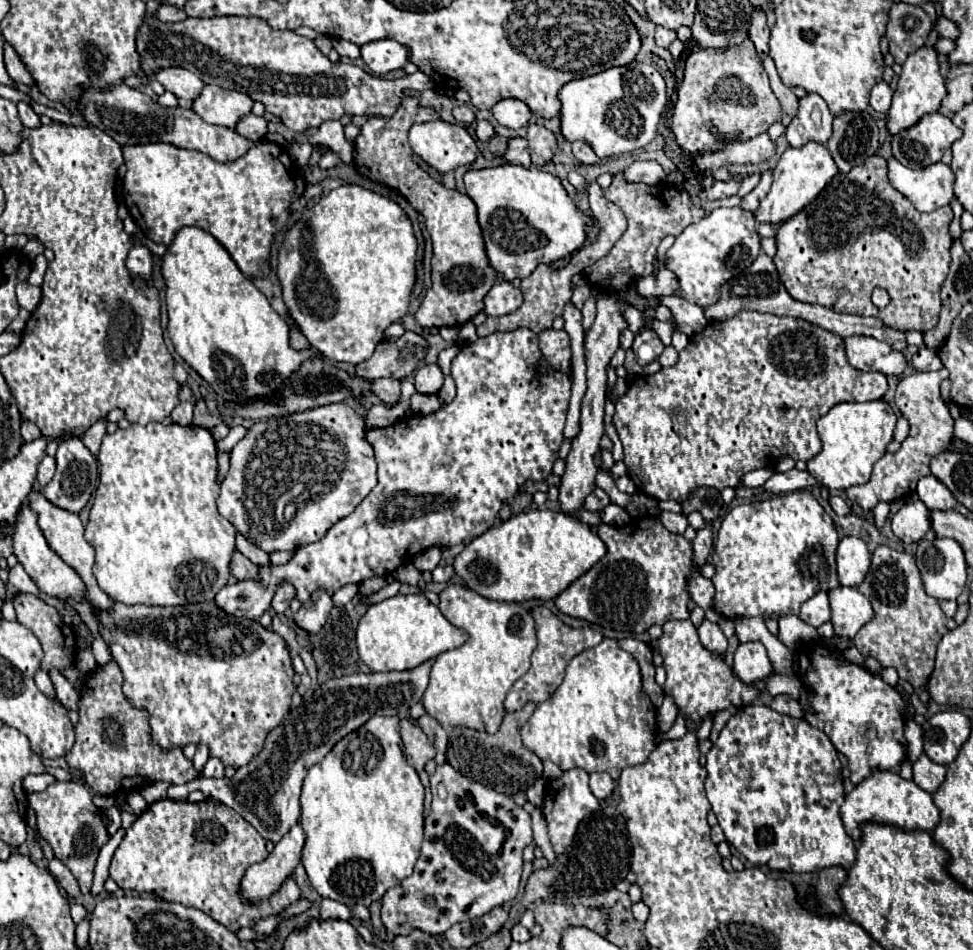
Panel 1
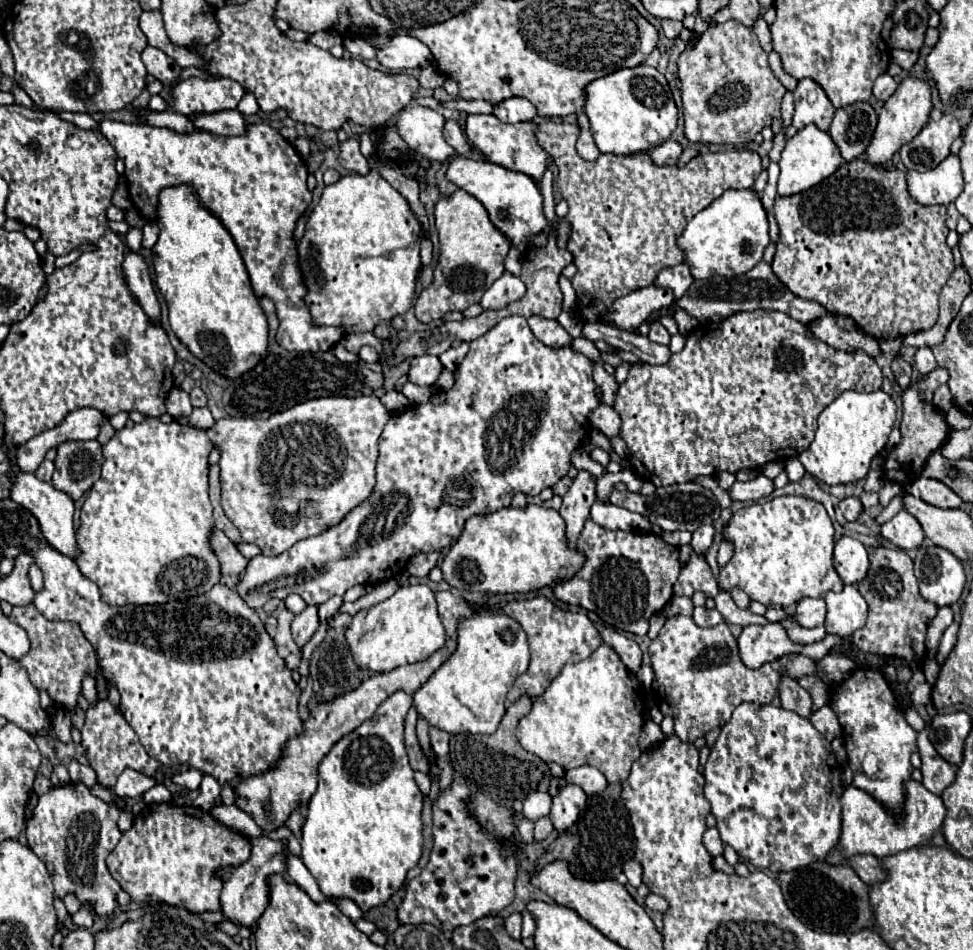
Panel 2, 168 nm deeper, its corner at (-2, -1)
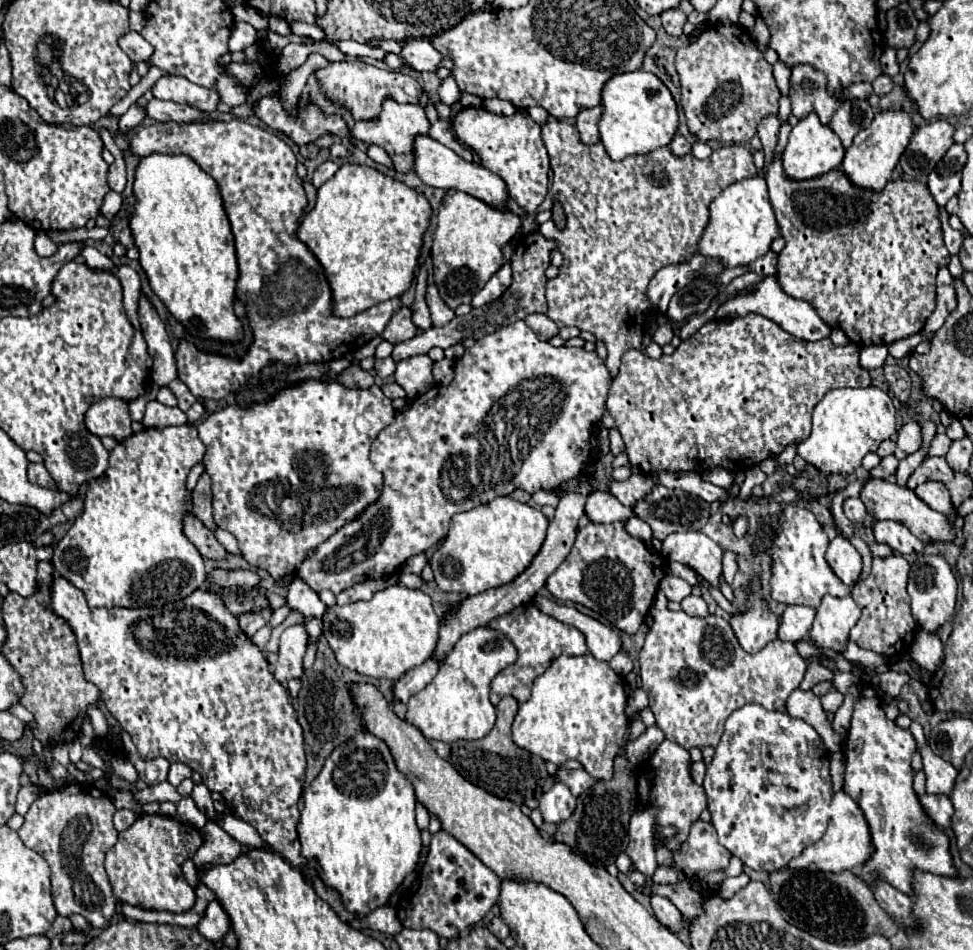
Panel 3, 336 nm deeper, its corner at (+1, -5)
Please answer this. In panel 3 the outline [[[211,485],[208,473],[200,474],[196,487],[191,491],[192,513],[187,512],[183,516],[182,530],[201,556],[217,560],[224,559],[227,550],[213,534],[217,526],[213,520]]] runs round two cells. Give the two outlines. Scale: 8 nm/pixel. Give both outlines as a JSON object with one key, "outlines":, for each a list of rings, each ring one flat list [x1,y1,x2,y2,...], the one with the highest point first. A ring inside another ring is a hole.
{"outlines":[[[208,473,200,474,196,487,191,491,191,499,193,516,196,516,206,528,214,531,217,526,213,520,211,485,212,482]],[[187,512,183,516,182,530,186,538,196,546,201,556,213,560,224,559,227,556,227,550,216,540,213,531,206,528,196,516,193,516,193,513]]]}

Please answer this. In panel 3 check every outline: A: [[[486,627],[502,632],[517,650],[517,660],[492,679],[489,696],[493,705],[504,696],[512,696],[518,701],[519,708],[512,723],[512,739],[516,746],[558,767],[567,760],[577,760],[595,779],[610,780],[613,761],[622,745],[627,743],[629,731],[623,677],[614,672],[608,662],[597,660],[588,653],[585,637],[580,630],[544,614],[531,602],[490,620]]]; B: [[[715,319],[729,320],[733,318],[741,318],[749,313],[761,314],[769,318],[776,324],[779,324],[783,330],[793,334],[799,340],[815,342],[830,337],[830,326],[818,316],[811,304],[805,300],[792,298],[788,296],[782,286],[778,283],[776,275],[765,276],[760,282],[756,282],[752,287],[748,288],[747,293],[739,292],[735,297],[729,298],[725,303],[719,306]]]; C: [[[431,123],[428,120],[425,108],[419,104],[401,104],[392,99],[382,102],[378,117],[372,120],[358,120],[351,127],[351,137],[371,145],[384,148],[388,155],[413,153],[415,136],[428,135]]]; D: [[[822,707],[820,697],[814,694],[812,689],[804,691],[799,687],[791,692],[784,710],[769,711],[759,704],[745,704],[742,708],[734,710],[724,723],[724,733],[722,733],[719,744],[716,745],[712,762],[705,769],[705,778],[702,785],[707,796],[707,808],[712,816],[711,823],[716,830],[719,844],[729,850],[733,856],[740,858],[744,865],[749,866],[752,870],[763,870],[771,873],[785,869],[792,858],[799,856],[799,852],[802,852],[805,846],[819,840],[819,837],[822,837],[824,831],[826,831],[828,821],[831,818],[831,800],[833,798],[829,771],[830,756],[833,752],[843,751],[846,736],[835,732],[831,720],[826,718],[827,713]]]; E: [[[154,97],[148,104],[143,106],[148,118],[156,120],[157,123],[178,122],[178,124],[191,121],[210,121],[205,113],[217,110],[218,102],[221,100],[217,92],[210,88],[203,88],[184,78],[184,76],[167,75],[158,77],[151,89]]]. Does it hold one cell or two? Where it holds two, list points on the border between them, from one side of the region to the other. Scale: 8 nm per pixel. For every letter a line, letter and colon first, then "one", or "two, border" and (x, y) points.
A: two, border (587, 653), (580, 655), (561, 653), (533, 680), (530, 695), (519, 704)
B: one
C: one
D: two, border (784, 710), (794, 717), (803, 719), (820, 736), (824, 746), (831, 752)
E: two, border (154, 97), (187, 103), (205, 112)

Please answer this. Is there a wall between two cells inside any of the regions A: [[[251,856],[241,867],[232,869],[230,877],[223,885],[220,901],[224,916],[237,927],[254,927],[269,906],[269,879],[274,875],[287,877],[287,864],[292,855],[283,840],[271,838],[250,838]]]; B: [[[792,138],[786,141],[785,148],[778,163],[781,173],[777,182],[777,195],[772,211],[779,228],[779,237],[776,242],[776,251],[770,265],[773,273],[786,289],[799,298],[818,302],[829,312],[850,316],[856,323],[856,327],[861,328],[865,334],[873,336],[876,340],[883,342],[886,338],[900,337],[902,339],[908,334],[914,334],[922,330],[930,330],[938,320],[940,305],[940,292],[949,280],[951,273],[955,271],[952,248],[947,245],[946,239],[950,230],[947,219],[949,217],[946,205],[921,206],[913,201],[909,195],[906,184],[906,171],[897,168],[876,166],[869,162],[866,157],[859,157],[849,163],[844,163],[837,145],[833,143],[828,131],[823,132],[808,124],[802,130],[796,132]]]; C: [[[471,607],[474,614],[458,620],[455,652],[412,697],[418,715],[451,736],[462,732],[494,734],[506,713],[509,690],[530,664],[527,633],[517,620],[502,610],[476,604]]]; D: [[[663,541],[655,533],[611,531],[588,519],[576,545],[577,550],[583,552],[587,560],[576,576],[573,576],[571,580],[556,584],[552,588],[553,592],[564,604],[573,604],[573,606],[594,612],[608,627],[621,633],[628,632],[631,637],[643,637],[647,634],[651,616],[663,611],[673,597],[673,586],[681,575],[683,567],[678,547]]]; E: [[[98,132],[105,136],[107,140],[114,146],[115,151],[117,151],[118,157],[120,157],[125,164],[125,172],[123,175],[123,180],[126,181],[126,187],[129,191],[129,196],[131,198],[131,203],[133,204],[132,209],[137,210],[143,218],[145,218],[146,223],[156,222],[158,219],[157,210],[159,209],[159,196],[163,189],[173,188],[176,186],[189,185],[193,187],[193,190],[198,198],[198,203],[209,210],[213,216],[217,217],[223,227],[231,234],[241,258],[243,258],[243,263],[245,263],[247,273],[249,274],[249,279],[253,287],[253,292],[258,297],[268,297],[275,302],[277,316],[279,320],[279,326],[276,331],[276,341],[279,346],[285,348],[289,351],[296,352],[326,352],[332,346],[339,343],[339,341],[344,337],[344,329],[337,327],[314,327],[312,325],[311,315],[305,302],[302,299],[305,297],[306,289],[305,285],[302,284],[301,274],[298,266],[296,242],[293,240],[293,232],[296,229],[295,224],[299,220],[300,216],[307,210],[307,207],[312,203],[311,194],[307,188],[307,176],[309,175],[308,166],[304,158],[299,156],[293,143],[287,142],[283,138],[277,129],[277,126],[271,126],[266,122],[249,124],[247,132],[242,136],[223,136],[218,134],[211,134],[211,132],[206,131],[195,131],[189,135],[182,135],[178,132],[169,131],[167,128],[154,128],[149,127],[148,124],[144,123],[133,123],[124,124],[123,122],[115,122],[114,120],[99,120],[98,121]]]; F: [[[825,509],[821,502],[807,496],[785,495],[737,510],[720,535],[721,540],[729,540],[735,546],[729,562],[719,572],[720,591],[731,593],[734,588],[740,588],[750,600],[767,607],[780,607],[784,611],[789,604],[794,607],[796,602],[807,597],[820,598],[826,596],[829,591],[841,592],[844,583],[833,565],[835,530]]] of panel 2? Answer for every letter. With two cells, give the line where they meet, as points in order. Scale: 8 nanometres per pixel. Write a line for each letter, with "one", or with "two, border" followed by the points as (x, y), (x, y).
A: one
B: two, border (844, 163), (808, 190), (792, 195), (778, 196)
C: one
D: one
E: one
F: one

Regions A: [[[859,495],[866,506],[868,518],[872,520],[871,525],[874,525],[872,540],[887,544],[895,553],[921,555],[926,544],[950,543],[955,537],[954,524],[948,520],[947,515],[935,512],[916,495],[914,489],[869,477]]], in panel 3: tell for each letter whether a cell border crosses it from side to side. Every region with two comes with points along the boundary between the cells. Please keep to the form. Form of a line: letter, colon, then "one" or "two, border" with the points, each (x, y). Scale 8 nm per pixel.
A: two, border (872, 521), (890, 519), (902, 523), (925, 544)

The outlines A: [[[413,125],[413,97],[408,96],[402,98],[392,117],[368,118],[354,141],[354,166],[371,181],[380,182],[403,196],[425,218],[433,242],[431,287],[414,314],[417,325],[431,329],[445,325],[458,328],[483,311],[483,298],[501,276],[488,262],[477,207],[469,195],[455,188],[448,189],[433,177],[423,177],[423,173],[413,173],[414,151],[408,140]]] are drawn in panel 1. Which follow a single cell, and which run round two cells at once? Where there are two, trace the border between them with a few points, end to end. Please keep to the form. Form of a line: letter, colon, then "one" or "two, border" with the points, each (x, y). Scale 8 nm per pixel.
A: one

